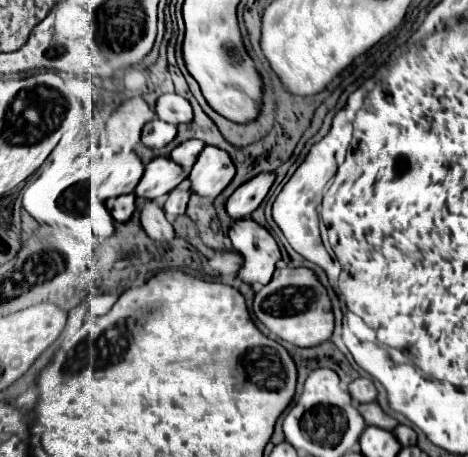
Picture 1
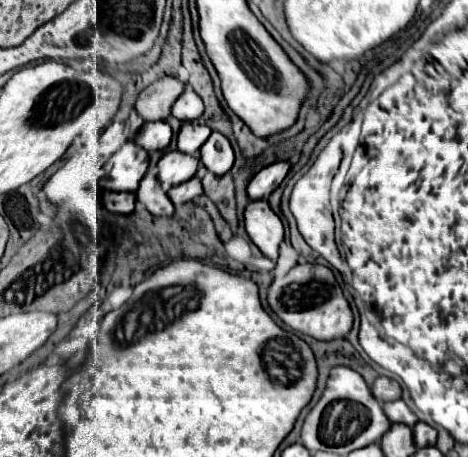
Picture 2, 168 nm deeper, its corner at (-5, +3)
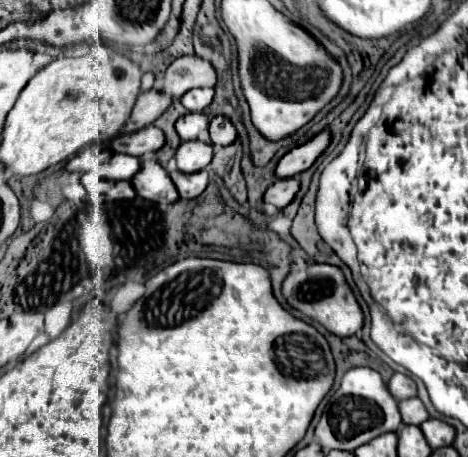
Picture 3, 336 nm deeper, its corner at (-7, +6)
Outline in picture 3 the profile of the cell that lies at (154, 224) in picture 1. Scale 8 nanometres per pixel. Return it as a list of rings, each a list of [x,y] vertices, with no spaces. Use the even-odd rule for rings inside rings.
[[[145,158],[141,164],[141,170],[133,176],[131,184],[135,192],[149,202],[173,204],[179,200],[175,184],[171,182],[169,174],[159,166],[157,160]]]

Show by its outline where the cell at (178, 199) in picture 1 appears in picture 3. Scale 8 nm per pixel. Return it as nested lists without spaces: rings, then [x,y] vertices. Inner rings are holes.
[[[177,170],[171,172],[171,180],[173,184],[177,186],[179,190],[179,196],[183,200],[191,200],[191,198],[197,198],[209,184],[209,176],[207,176],[207,170],[199,170],[195,174],[181,174]]]

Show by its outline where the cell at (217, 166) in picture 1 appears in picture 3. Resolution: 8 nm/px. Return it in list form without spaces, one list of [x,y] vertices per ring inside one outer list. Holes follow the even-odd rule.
[[[217,116],[209,124],[209,136],[211,136],[211,146],[221,146],[223,148],[223,146],[229,146],[229,144],[235,142],[237,132],[227,118]]]

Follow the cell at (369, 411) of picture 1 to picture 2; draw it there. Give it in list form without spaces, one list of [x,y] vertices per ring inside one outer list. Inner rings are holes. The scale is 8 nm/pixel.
[[[401,399],[399,401],[391,401],[391,403],[385,403],[383,405],[383,411],[385,411],[385,415],[387,415],[387,419],[391,423],[403,423],[403,425],[413,427],[419,421],[417,415]]]

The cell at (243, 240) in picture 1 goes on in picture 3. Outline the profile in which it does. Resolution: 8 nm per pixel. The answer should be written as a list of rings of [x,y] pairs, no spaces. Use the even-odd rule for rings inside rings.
[[[295,178],[277,180],[273,186],[267,188],[267,192],[263,196],[263,202],[273,204],[277,210],[283,210],[293,200],[297,190],[299,190],[299,180],[295,180]]]

